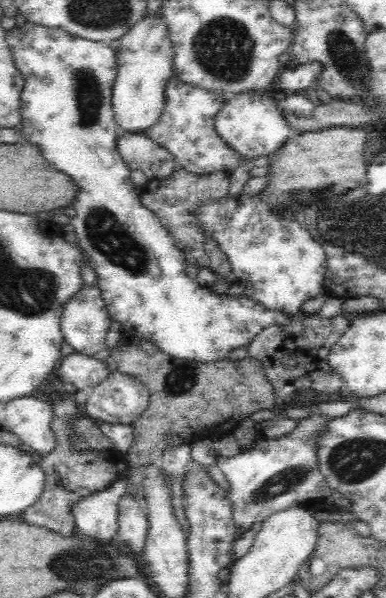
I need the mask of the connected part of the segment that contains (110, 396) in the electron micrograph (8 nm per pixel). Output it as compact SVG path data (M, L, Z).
M111 367L109 374L93 388L87 390L87 402L82 408L85 416L110 425L132 425L149 405L150 394L146 386L131 375Z

